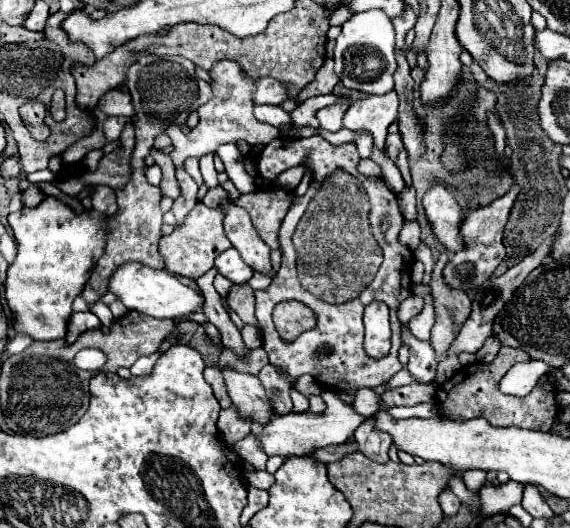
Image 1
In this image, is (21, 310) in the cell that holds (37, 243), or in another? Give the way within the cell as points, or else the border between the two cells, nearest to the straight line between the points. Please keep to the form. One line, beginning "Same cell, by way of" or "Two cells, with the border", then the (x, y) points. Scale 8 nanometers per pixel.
Same cell, by way of (28, 249), (16, 284)

